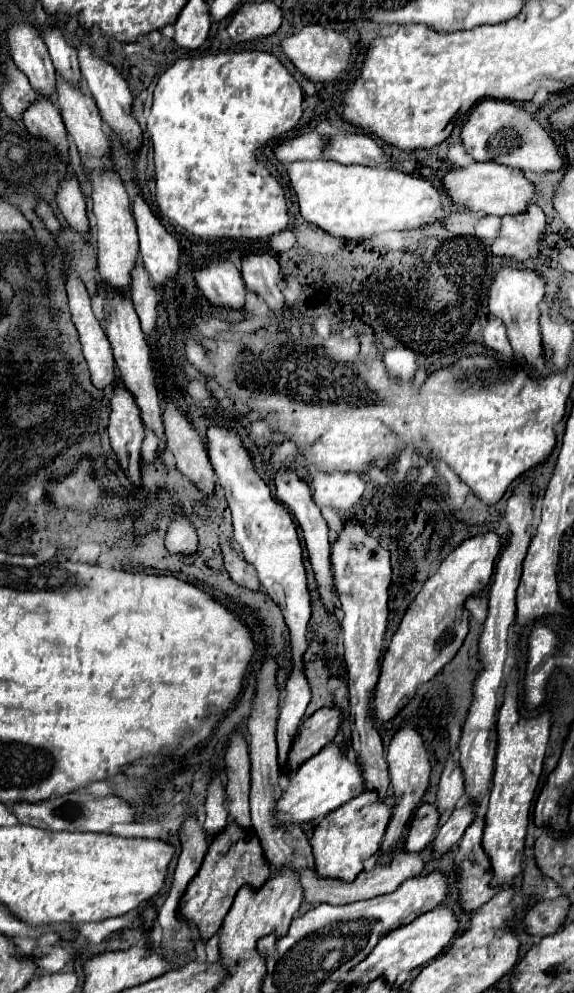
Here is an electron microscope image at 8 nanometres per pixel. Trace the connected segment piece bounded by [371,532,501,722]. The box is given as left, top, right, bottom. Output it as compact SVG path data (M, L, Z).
M495 532L473 536L455 548L443 560L439 570L423 584L383 656L379 682L371 702L371 716L375 722L389 722L393 716L397 716L397 712L415 696L415 690L429 682L457 654L467 636L469 622L469 612L463 604L469 596L479 594L487 586L499 550L501 538Z

